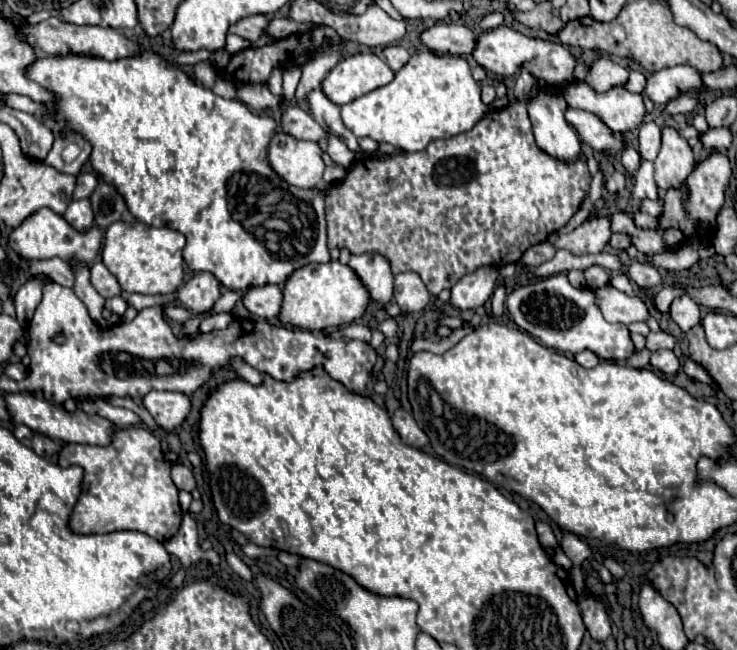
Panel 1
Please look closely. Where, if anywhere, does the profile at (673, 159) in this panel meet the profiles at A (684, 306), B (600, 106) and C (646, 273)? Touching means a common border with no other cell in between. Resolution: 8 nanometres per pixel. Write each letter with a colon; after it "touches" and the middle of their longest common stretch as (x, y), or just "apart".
A: apart
B: apart
C: apart

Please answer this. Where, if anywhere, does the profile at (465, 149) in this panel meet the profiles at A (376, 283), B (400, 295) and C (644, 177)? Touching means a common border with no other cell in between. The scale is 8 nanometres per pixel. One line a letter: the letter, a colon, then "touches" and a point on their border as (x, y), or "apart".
A: touches (379, 253)
B: touches (419, 277)
C: apart

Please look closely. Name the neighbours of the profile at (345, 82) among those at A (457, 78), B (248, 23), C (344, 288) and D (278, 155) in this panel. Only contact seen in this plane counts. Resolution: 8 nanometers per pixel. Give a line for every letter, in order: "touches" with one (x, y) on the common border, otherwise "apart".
A: touches (369, 91)
B: apart
C: apart
D: apart

